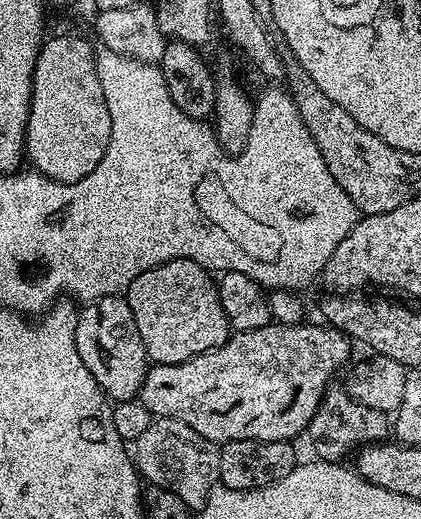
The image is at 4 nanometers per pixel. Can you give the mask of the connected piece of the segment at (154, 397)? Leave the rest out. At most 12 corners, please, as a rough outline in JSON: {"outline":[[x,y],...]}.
{"outline":[[272,323],[137,399],[216,443],[291,441],[350,359],[326,323]]}

